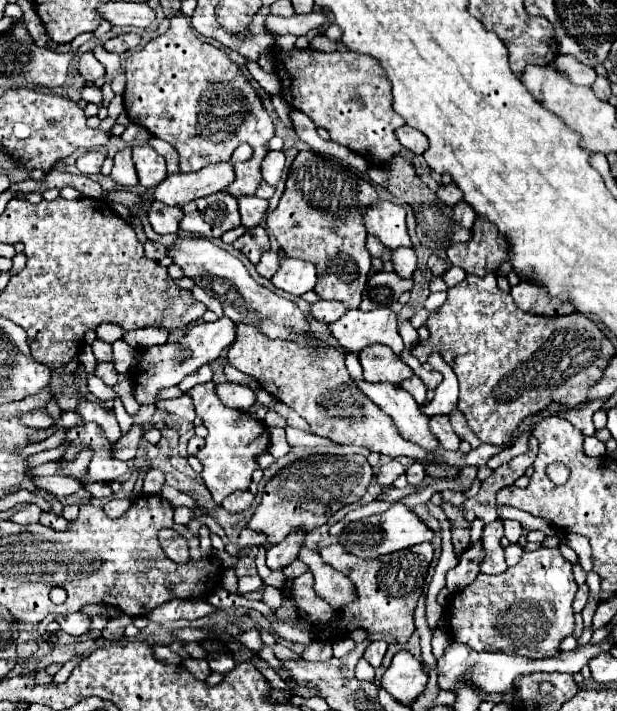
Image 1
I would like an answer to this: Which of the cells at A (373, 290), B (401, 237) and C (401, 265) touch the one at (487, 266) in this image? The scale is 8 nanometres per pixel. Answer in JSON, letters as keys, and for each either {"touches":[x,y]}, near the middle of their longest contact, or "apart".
{"A":"apart","B":"apart","C":"apart"}

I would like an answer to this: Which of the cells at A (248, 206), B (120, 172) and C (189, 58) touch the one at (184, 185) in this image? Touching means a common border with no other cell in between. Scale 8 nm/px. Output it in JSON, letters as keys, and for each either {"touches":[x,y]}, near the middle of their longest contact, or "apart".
{"A":"apart","B":"apart","C":{"touches":[204,167]}}

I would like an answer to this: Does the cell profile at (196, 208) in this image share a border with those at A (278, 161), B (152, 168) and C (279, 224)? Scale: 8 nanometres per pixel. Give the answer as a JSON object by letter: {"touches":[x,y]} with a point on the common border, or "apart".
{"A":"apart","B":"apart","C":"apart"}

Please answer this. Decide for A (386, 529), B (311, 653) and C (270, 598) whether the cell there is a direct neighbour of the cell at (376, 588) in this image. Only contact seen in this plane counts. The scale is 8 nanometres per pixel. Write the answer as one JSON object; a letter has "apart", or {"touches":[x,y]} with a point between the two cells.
{"A":{"touches":[381,554]},"B":{"touches":[319,640]},"C":{"touches":[281,601]}}

